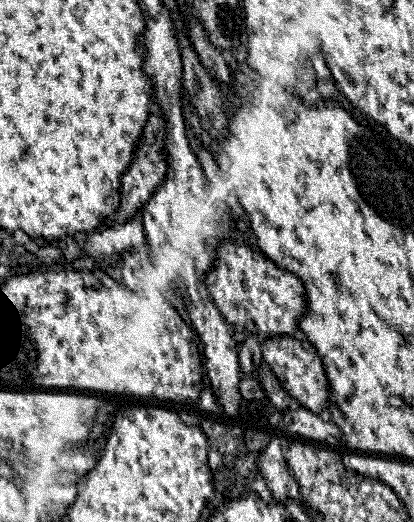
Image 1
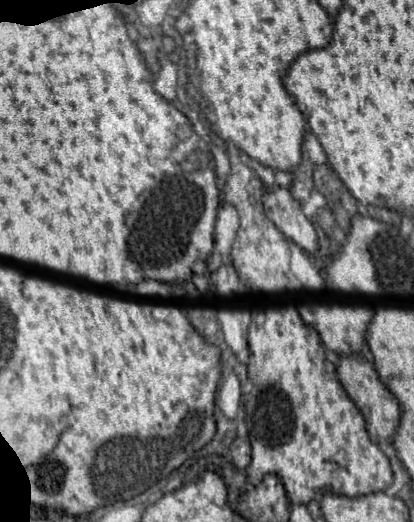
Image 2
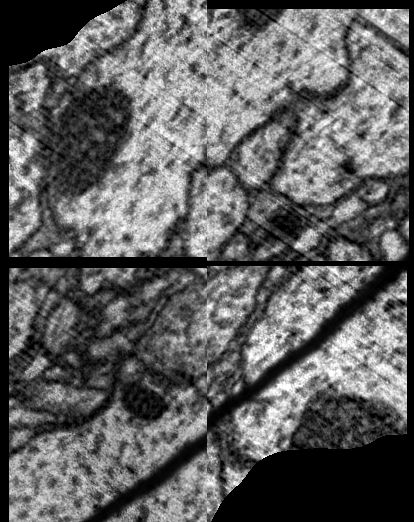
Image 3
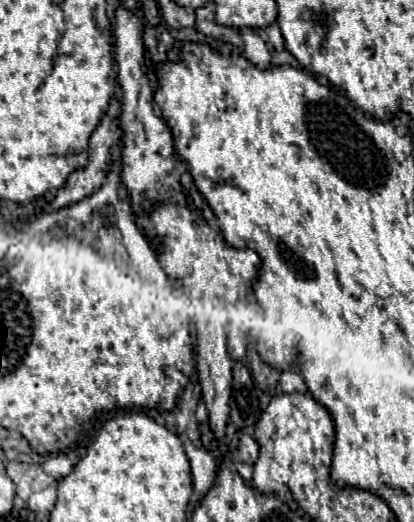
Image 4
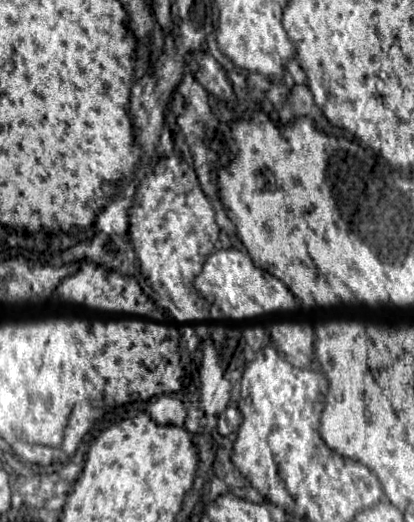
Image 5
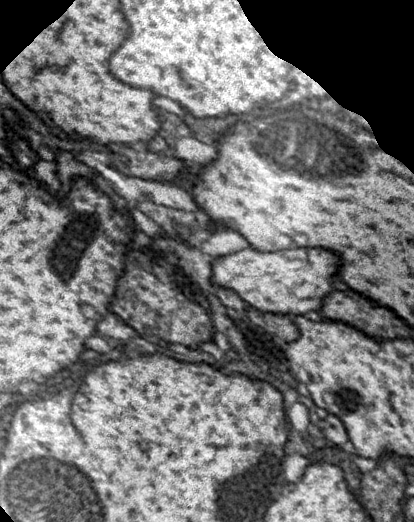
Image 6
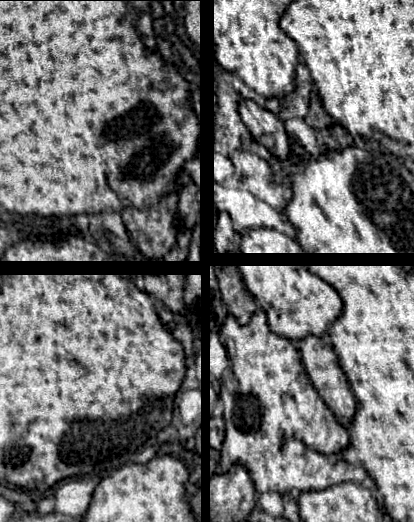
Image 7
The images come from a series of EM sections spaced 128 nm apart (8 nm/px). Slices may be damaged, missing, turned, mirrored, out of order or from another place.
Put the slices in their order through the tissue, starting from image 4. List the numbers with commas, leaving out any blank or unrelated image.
4, 1, 5, 3, 6, 7, 2

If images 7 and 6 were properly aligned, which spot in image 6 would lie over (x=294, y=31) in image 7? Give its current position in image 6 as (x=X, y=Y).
(x=142, y=82)

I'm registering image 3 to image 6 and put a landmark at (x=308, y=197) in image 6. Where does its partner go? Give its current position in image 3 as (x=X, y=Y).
(x=150, y=134)

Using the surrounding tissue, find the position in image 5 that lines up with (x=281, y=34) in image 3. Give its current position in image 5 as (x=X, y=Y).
(x=398, y=402)

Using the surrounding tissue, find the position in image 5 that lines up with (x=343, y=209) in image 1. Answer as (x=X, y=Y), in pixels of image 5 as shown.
(x=317, y=215)

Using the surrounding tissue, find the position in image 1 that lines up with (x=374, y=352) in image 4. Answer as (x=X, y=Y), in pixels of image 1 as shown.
(x=403, y=378)

